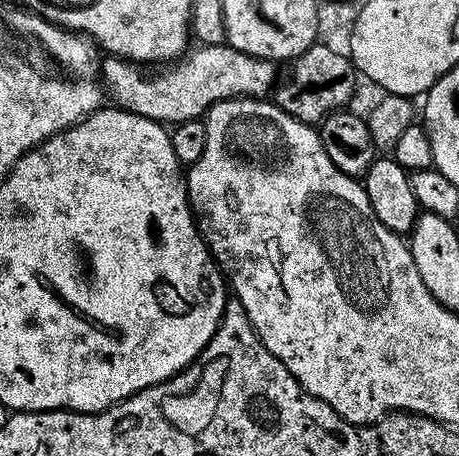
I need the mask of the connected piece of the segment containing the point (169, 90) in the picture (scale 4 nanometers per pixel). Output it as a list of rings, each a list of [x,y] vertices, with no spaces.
[[[227,43],[201,45],[190,48],[180,59],[160,67],[142,67],[124,59],[109,59],[103,65],[103,85],[114,97],[116,108],[135,113],[152,121],[168,123],[176,127],[182,121],[195,121],[205,114],[217,101],[232,97],[255,97],[265,99],[278,84],[278,66],[262,57],[252,57]]]

